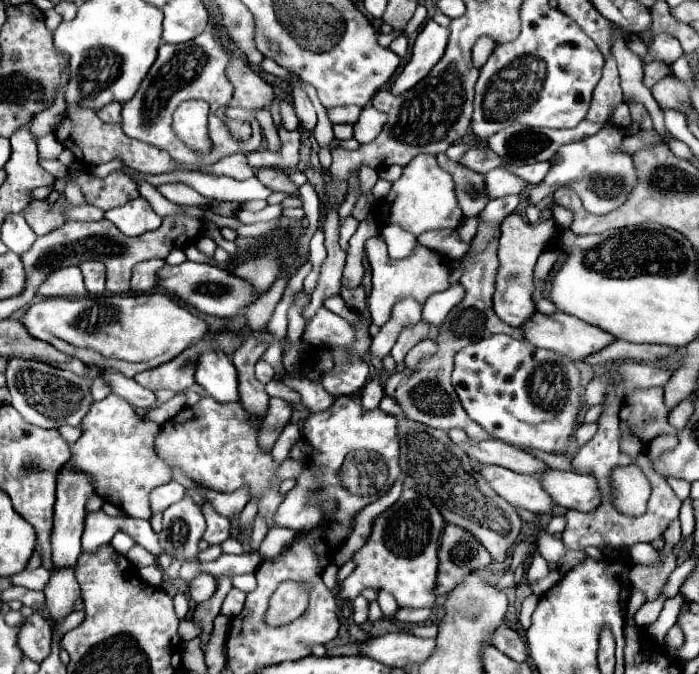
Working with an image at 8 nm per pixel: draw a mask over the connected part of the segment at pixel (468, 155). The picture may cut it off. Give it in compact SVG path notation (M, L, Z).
M471 147L463 153L459 163L465 169L477 171L477 173L489 173L491 169L501 165L501 159L497 159L497 155L493 155L493 151L489 151L489 147Z

